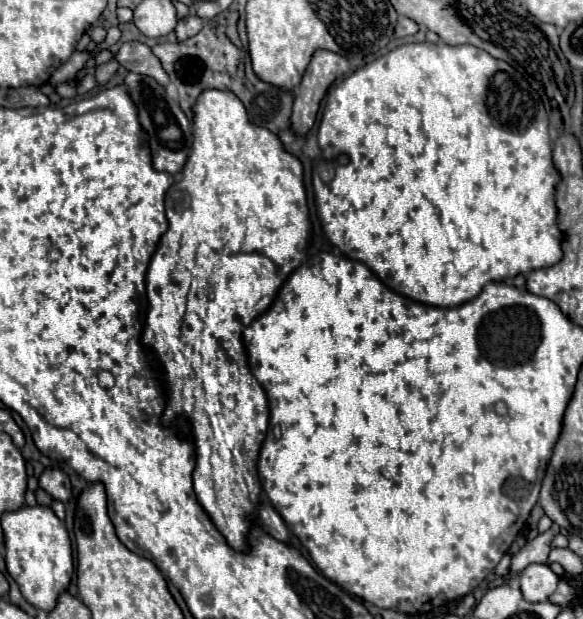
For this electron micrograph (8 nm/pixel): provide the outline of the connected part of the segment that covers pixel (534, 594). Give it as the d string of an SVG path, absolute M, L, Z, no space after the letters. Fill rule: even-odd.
M533 563L523 571L519 583L523 597L531 603L539 603L539 601L547 601L549 595L557 589L559 577L547 565Z

